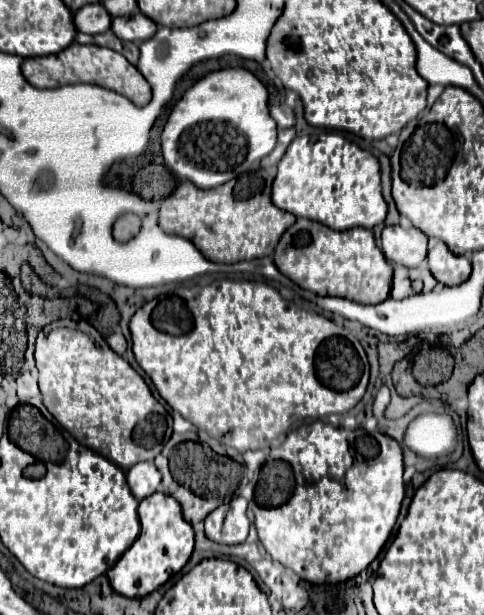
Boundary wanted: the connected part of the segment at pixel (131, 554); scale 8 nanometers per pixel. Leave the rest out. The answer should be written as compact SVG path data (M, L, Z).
M162 492L144 498L138 506L142 532L136 542L122 554L122 558L106 572L112 588L128 598L144 598L162 586L174 572L178 572L190 558L194 548L192 526L182 518L180 504Z

